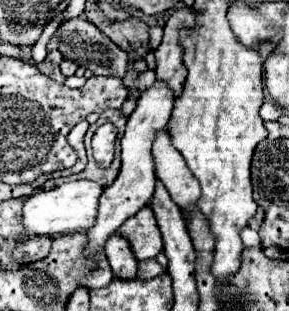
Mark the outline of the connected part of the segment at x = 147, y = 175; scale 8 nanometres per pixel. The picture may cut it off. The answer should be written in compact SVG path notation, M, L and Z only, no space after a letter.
M155 80L155 84L141 94L135 112L129 116L127 122L127 130L125 136L121 138L121 172L117 176L117 180L113 182L113 186L105 188L99 200L99 216L95 220L95 226L87 232L89 236L89 244L85 246L85 256L89 252L87 258L95 258L97 254L103 254L105 250L105 242L107 238L119 230L119 226L133 214L137 214L137 210L141 210L153 196L155 190L155 166L153 166L153 156L151 156L151 144L153 144L153 136L159 130L165 130L165 124L169 122L173 110L173 92L169 90L169 86L161 80Z

